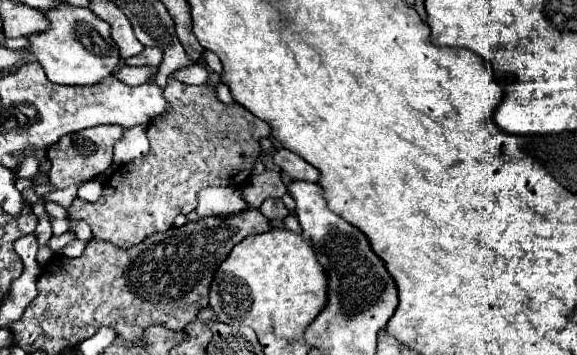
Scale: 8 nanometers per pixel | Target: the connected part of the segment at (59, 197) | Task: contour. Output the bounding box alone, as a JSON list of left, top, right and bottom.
[41,183,83,215]

